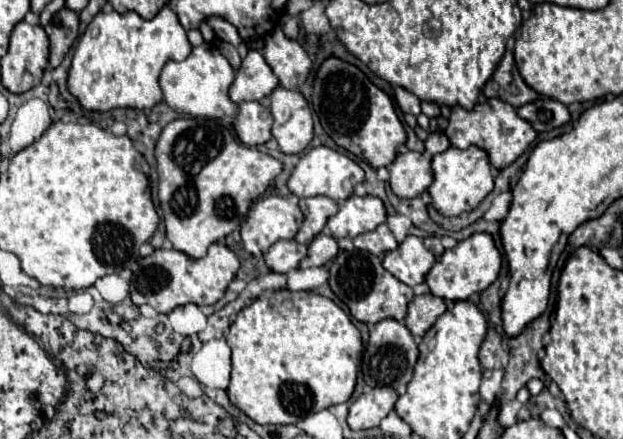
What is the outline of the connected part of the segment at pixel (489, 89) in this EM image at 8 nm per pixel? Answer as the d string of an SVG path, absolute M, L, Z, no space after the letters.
M512 52L504 54L504 58L498 64L498 68L494 70L492 78L486 82L484 96L486 98L502 98L504 102L508 102L514 108L538 98L538 94L518 74Z

